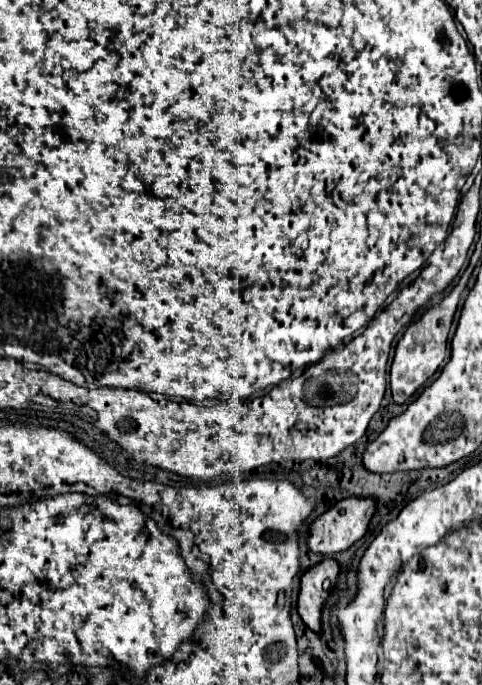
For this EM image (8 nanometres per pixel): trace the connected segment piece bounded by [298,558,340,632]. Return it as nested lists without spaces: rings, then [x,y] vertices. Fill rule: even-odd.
[[[334,558],[322,560],[302,576],[298,614],[304,620],[304,624],[314,632],[322,630],[322,608],[328,600],[328,594],[324,592],[322,584],[326,579],[336,583],[338,576],[340,576],[340,564]]]

